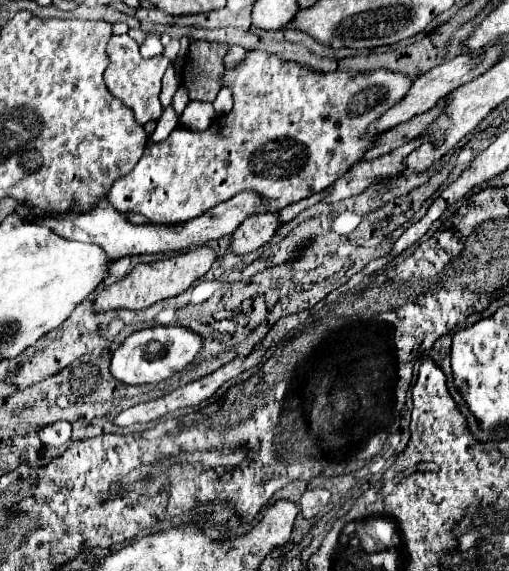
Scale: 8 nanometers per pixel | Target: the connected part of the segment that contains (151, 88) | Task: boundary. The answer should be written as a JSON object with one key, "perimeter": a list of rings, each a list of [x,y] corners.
{"perimeter":[[[113,35],[109,41],[109,67],[105,69],[105,85],[111,89],[113,97],[123,101],[131,111],[139,125],[145,125],[151,119],[159,119],[163,113],[163,107],[159,103],[159,91],[161,91],[161,77],[165,69],[169,67],[169,59],[165,55],[145,59],[139,53],[139,45],[129,35]]]}

